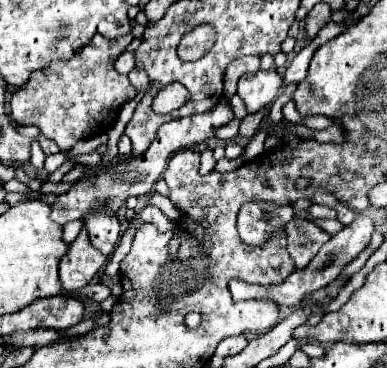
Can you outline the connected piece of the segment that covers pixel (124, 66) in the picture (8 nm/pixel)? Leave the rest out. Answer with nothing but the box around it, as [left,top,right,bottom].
[114,53,134,73]

